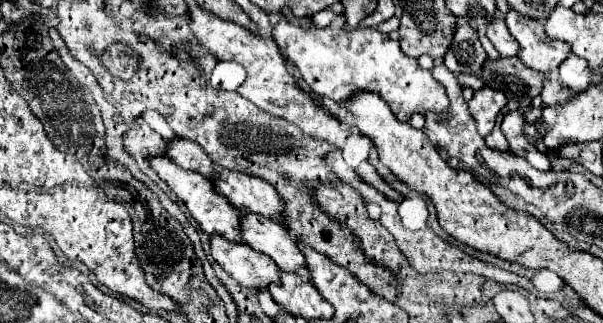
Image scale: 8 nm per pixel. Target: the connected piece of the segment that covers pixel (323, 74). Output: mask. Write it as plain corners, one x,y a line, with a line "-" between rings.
281,16
273,26
273,40
285,60
299,70
303,80
319,96
343,102
357,90
369,90
379,94
401,122
409,120
413,112
445,112
449,106
445,88
431,76
431,72
421,70
415,58
401,52
399,42
375,28
329,30
313,26
311,30
301,30

